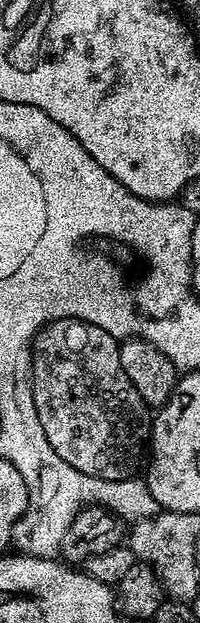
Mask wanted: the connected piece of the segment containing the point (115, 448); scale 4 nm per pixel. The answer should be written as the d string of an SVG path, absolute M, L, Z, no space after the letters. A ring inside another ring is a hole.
M63 318L57 322L51 322L49 326L43 326L36 335L36 341L32 343L32 391L34 392L34 404L38 408L38 420L42 420L46 440L50 440L50 448L54 448L54 452L58 452L58 456L62 456L62 460L66 460L70 468L78 468L78 472L86 472L86 476L94 476L111 482L126 482L135 479L134 476L139 470L141 473L142 463L145 461L146 451L150 446L154 414L142 400L142 396L138 396L138 388L130 384L130 376L126 376L125 370L122 369L120 342L114 336L110 336L106 328L98 328L94 324L77 318Z

